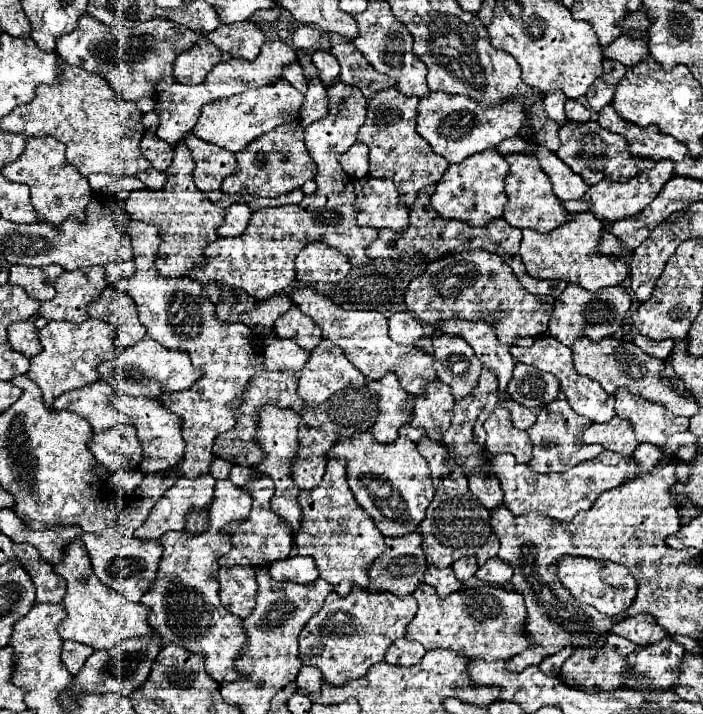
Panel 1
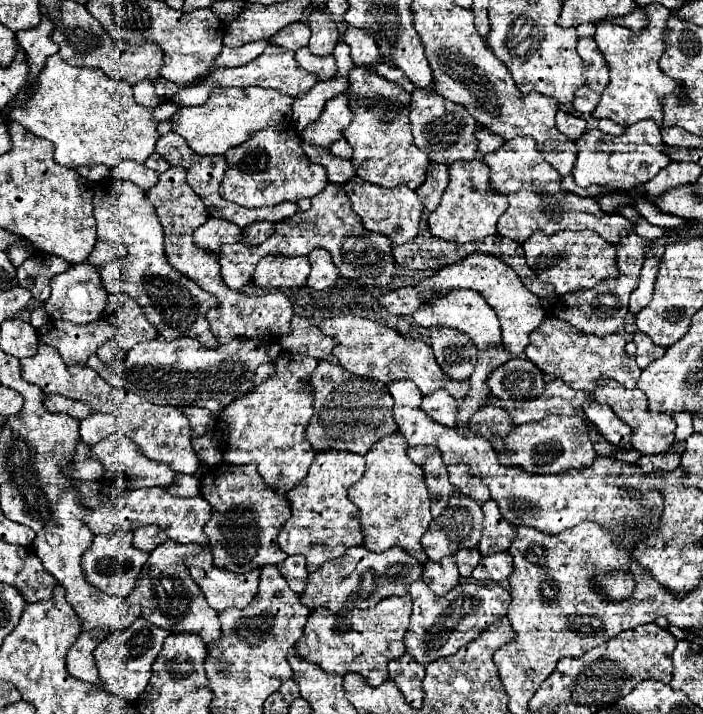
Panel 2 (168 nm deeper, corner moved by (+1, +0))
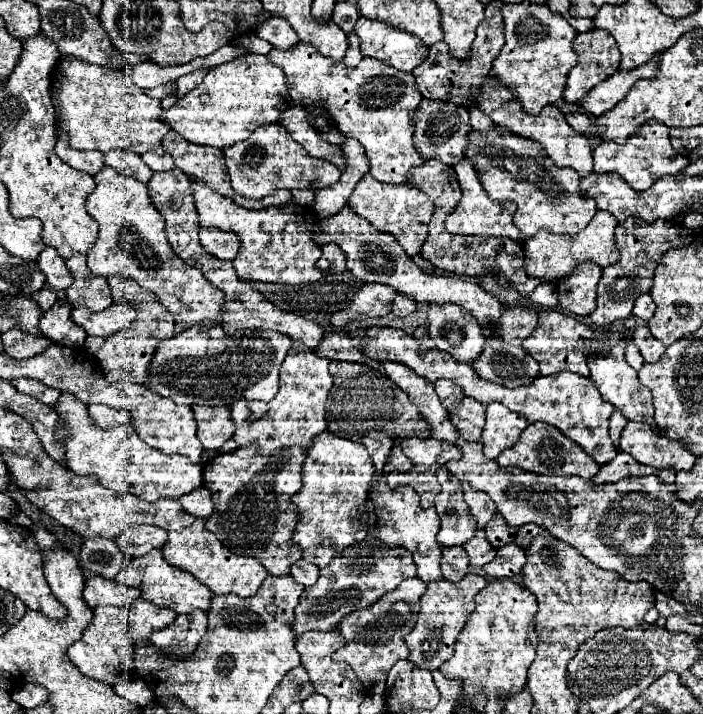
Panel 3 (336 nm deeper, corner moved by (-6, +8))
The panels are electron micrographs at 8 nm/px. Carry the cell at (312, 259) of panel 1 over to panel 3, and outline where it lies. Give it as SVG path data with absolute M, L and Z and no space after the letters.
M336 244L322 246L322 258L316 262L316 266L324 272L324 276L330 274L342 274L344 268L344 254Z

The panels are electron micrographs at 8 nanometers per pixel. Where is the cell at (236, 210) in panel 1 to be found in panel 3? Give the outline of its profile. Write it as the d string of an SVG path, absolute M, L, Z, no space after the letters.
M200 228L200 244L206 252L210 252L220 260L234 260L238 254L240 238L238 234L230 234L226 230Z

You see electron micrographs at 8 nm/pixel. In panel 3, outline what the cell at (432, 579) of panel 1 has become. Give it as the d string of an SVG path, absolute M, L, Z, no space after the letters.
M462 546L442 548L442 576L446 582L458 582L468 572L468 554Z

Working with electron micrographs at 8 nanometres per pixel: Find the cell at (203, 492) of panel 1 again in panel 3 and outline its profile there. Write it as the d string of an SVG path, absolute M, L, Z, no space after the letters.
M134 526L118 538L120 548L128 556L144 556L152 548L162 546L162 542L166 542L166 530L158 526Z

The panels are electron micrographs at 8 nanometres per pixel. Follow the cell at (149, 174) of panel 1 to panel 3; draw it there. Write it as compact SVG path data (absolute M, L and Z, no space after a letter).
M110 150L104 154L104 162L116 168L120 174L136 178L140 182L148 182L152 178L152 170L142 162L142 158L128 150Z

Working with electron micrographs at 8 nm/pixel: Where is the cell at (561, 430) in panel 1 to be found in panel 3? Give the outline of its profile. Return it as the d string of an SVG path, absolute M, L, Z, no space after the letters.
M542 422L528 424L526 430L522 430L518 442L514 446L510 446L510 450L504 450L496 458L496 462L502 468L516 466L522 470L530 470L530 472L538 472L538 474L554 474L554 476L578 474L582 478L592 478L600 470L600 466L594 462L594 458L590 458L590 454L586 454L586 450L582 450L582 446L578 446L576 442L566 438L558 428L542 424Z

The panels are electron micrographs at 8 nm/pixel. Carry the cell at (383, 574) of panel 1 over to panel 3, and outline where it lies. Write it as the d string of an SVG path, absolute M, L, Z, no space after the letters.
M354 544L340 552L326 568L320 570L320 578L314 586L306 586L300 598L300 604L296 606L296 620L292 624L296 638L302 632L308 630L320 630L328 632L338 626L338 622L360 608L370 606L378 598L382 598L386 592L392 592L402 580L414 578L416 576L416 566L414 558L410 558L410 552L402 546L390 548L390 546L380 546L380 544Z

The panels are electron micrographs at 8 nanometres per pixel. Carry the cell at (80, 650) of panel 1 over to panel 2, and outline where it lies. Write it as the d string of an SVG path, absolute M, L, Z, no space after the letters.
M85 630L67 652L67 672L89 684L99 684L99 674L93 658L93 650L107 636L107 630Z

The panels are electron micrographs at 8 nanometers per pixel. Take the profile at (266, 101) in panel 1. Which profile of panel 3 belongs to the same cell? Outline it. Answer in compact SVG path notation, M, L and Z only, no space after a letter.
M246 54L210 68L200 86L162 112L162 120L188 142L226 150L246 140L258 126L278 122L280 114L290 106L294 106L294 100L286 90L282 68L274 66L266 56Z

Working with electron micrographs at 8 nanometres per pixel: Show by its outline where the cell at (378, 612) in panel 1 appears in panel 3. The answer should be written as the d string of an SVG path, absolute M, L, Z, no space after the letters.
M410 578L410 580L402 582L390 594L384 594L372 606L352 612L346 618L342 618L336 632L340 632L340 636L346 640L346 644L332 654L332 660L350 664L368 690L372 690L374 694L384 694L386 678L388 678L388 672L394 666L394 662L409 657L409 649L403 638L413 628L412 624L420 610L418 600L424 594L424 590L426 590L426 584L420 578Z

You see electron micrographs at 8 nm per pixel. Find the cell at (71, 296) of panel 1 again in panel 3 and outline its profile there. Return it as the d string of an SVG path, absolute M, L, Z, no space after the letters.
M72 254L66 260L66 266L74 278L72 286L64 290L66 300L72 308L86 308L90 312L100 312L112 304L112 292L108 282L90 272L84 254Z

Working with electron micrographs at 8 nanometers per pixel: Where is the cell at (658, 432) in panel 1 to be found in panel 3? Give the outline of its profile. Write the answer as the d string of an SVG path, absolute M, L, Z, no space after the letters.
M624 344L614 346L608 356L592 356L588 360L590 368L590 378L594 380L598 392L606 402L610 402L616 410L620 410L628 420L638 420L638 422L650 422L654 426L654 414L652 414L652 402L650 402L650 390L642 386L636 378L636 370L626 362L624 358Z

